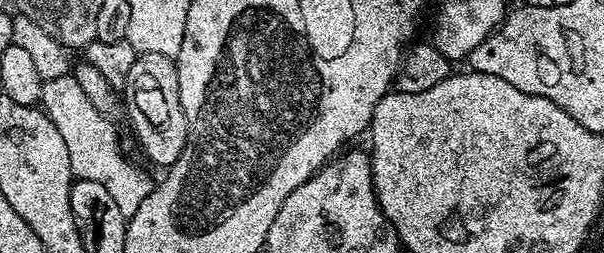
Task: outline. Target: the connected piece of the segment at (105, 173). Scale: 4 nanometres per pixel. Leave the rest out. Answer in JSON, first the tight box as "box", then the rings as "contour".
{"box":[40,72,151,216],"contour":[[[66,72],[58,78],[48,79],[43,86],[40,105],[51,124],[55,124],[59,130],[59,136],[63,136],[63,144],[67,144],[74,179],[103,184],[103,188],[107,188],[107,193],[111,195],[111,200],[119,204],[119,212],[126,216],[134,214],[149,193],[151,182],[145,179],[143,171],[136,170],[121,155],[121,146],[117,143],[112,128],[105,123],[108,121],[89,103],[89,98],[76,77]]]}

